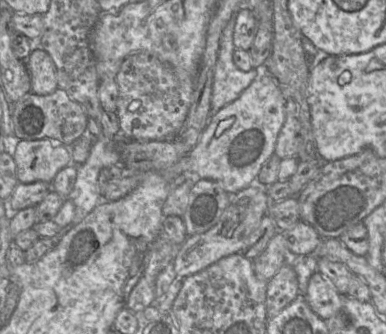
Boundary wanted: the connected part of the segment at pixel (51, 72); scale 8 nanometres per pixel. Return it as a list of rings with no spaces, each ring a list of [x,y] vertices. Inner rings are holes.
[[[34,49],[23,61],[30,75],[31,93],[44,96],[58,88],[56,66],[45,50]]]

